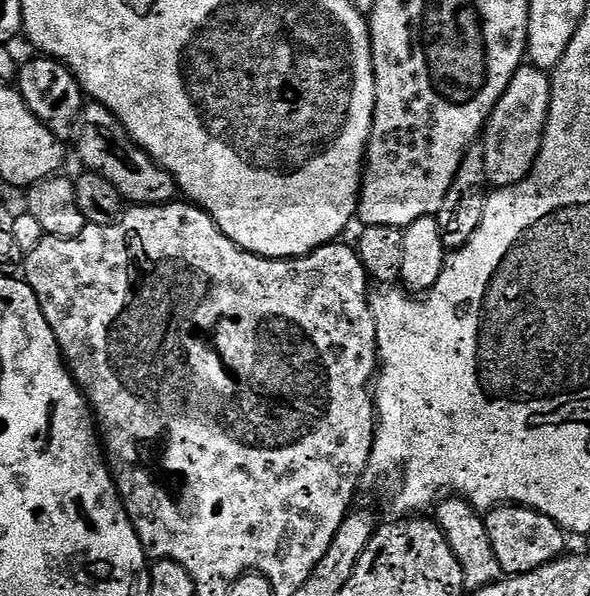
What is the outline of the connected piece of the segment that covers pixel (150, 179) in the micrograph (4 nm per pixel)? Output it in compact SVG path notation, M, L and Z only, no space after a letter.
M119 120L114 123L79 125L76 143L84 166L107 177L107 181L111 181L111 185L115 185L115 189L119 189L121 196L130 204L160 205L170 202L178 194L179 188L173 174L154 163L153 158L125 132L125 126Z

